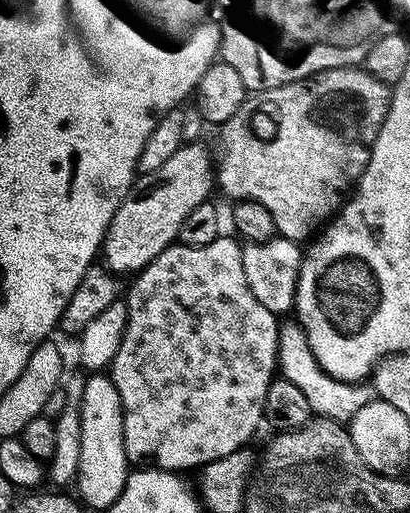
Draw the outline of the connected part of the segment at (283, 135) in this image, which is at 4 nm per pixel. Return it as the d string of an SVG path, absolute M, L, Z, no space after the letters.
M361 66L336 68L335 70L327 70L326 72L318 72L317 75L309 77L308 80L296 80L290 84L275 86L274 88L264 87L260 92L246 95L243 106L239 106L239 110L235 110L235 114L231 114L231 118L227 118L227 122L220 125L218 131L221 133L217 136L217 148L215 144L216 187L219 189L219 192L221 188L223 195L230 196L230 201L254 200L259 206L263 206L271 214L271 218L275 218L275 226L277 227L278 233L286 236L288 240L298 242L308 241L322 225L332 221L333 217L337 215L343 201L346 199L347 193L361 179L363 170L371 158L371 150L373 149L375 138L387 118L390 95L390 85L383 84L375 78L371 78L365 72L364 67Z

